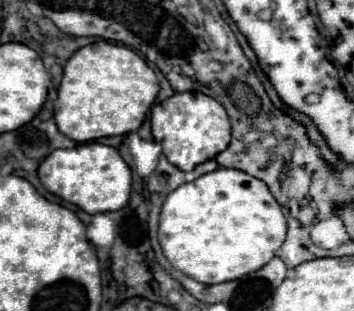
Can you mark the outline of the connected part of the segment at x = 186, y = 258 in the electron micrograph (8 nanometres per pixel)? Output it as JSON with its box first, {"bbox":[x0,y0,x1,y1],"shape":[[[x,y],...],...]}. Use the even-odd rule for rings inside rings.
{"bbox":[159,167,287,285],"shape":[[[219,167],[167,195],[159,219],[159,243],[169,263],[205,285],[245,277],[267,265],[283,245],[287,221],[267,185],[239,169]]]}

